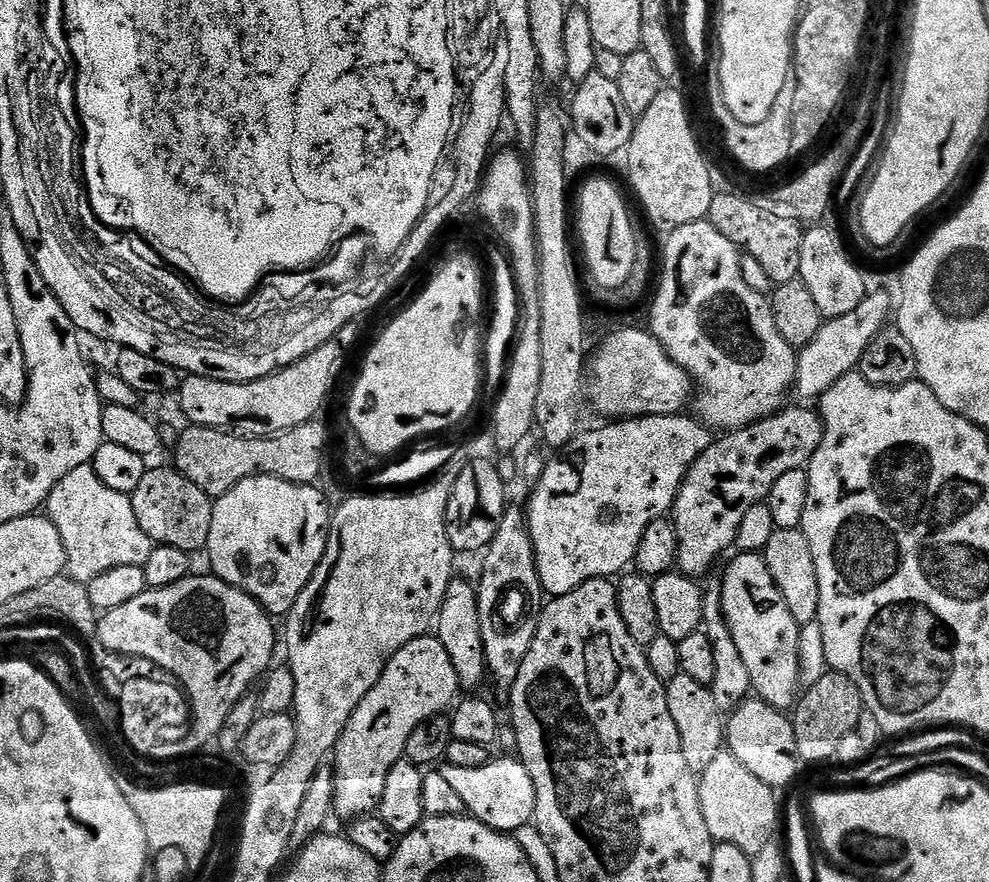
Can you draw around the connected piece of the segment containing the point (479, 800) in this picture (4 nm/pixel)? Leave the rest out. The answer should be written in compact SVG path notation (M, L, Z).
M515 755L489 758L482 766L454 766L449 765L448 777L450 786L458 793L458 798L462 798L467 815L474 820L480 820L486 826L490 826L495 832L505 834L516 834L519 828L524 828L533 823L535 790L530 780L530 775L526 772L526 767L517 759Z

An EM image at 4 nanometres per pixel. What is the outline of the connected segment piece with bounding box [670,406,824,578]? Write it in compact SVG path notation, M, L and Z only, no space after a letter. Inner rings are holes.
M785 407L775 416L767 416L756 424L747 424L734 432L713 439L711 446L692 464L692 469L680 487L676 502L672 505L670 519L676 525L678 554L676 562L679 571L689 578L701 578L716 564L716 559L729 547L735 545L738 526L746 518L746 510L755 504L763 504L772 492L774 482L782 474L799 472L812 460L813 454L824 437L824 418L819 411L808 408Z

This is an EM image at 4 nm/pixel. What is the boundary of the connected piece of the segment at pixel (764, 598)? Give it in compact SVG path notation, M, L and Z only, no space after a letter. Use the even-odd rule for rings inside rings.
M740 552L729 562L724 578L719 583L721 610L738 646L738 653L749 671L755 695L772 708L791 709L802 688L798 666L798 642L802 626L794 614L790 614L790 606L786 606L786 598L782 598L770 574L770 566L766 566L759 552Z

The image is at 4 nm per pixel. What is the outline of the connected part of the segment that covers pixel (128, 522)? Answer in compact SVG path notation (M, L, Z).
M83 464L66 474L54 486L44 508L62 538L65 571L77 583L87 584L115 566L143 567L152 553L154 542L138 522L131 497L106 487L91 464Z

